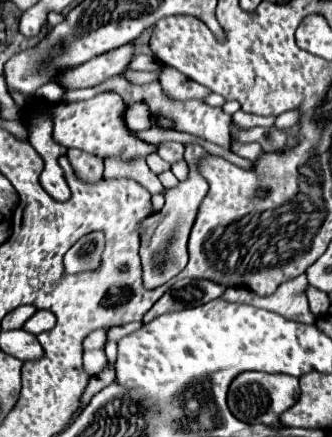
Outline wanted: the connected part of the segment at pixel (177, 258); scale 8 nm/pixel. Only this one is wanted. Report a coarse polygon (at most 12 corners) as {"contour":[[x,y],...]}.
{"contour":[[187,143],[189,179],[165,189],[165,207],[139,223],[147,289],[187,265],[189,231],[209,189]]}

